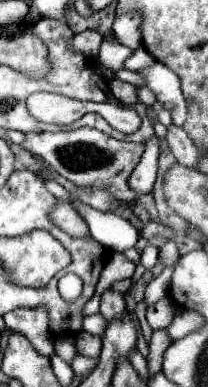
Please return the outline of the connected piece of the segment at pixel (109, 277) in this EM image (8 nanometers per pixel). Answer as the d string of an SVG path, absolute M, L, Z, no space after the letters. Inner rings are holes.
M112 254L108 264L102 270L102 276L96 285L95 293L101 296L114 282L130 278L134 274L134 268L136 268L134 262L126 260L124 254Z

